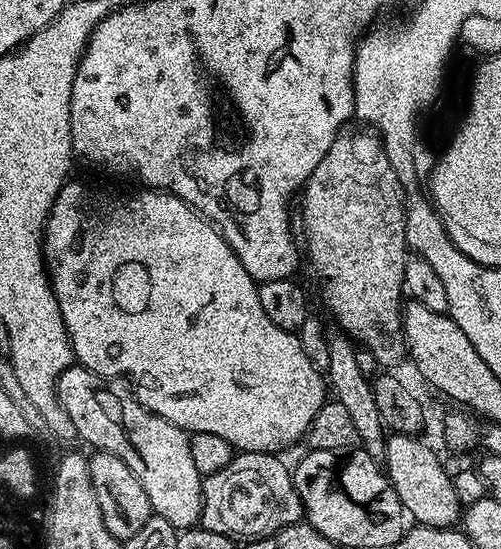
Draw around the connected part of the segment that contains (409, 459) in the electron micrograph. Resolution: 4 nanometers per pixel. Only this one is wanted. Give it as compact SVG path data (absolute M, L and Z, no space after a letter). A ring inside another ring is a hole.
M392 434L387 440L387 448L385 449L385 457L387 464L385 466L385 474L390 479L393 489L397 493L397 497L401 501L404 512L408 516L415 518L416 524L424 527L449 527L454 528L461 519L461 504L457 493L455 492L455 480L443 468L441 460L435 456L435 451L431 447L426 447L422 443L422 438L412 437L410 435Z

